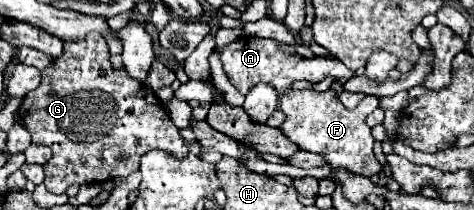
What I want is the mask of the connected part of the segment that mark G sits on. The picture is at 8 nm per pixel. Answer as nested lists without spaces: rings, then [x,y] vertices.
[[[89,32],[89,36],[85,36],[85,38],[81,38],[81,40],[65,42],[65,52],[63,52],[61,56],[57,56],[57,60],[53,60],[53,62],[49,64],[49,68],[45,68],[45,70],[41,72],[41,84],[39,84],[33,92],[27,92],[27,96],[23,98],[21,108],[19,108],[19,116],[21,116],[23,124],[25,124],[25,128],[29,130],[33,142],[45,144],[45,146],[49,146],[49,148],[53,150],[53,158],[43,166],[43,170],[45,170],[45,182],[43,182],[43,184],[45,184],[47,190],[53,192],[53,194],[63,194],[71,184],[79,184],[79,186],[81,186],[81,184],[101,184],[101,182],[115,180],[115,178],[123,180],[123,178],[127,178],[129,174],[133,174],[133,172],[139,170],[139,158],[141,158],[145,152],[149,152],[149,150],[163,150],[163,152],[169,152],[171,156],[177,156],[179,160],[189,154],[189,148],[187,148],[187,144],[183,142],[183,138],[181,138],[181,134],[179,134],[179,128],[171,122],[169,114],[167,114],[165,108],[157,102],[155,94],[153,94],[151,90],[143,88],[143,84],[141,84],[139,80],[133,80],[125,70],[115,70],[115,68],[111,66],[107,42],[103,40],[103,36],[97,36],[97,32]]]

